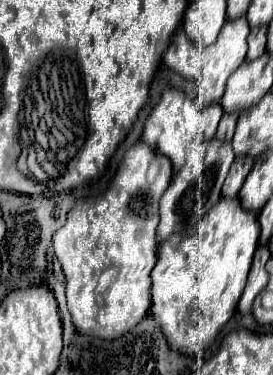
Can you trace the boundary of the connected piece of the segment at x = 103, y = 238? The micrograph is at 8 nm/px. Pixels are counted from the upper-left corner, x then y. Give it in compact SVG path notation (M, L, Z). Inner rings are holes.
M136 142L124 156L122 166L112 180L110 188L98 196L98 198L86 198L78 200L72 210L68 212L66 224L54 234L54 250L58 256L58 262L66 276L66 298L68 298L68 310L72 314L72 324L78 332L96 336L102 340L114 340L116 336L124 336L124 332L130 332L150 310L150 272L156 266L158 256L158 238L156 238L156 226L158 226L158 204L160 196L168 188L172 180L172 162L154 152L148 144ZM116 268L116 282L110 284L110 288L104 294L104 302L96 302L96 276L100 276L102 270Z

